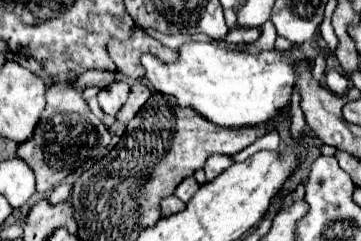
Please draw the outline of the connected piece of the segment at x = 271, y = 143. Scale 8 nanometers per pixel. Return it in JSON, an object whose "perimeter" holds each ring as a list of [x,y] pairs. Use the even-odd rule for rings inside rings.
{"perimeter":[[[272,130],[272,132],[266,132],[262,138],[258,138],[254,144],[250,144],[250,146],[246,146],[244,150],[236,152],[236,154],[232,156],[232,160],[234,160],[234,162],[244,162],[246,158],[250,158],[252,154],[256,154],[256,152],[260,152],[260,150],[278,152],[278,148],[280,148],[280,136],[278,136],[276,130]]]}

